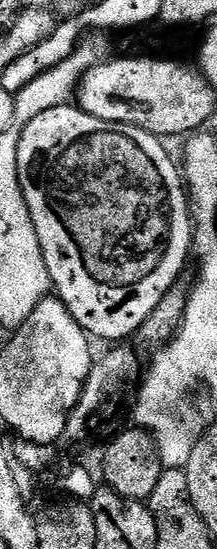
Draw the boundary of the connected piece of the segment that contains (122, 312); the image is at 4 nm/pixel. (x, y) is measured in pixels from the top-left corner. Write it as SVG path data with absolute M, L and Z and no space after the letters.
M68 103L60 104L58 108L43 110L39 118L31 118L31 122L24 124L20 133L17 165L19 166L21 192L26 198L27 210L30 211L31 221L38 235L47 270L50 271L50 282L55 289L55 296L65 304L67 310L74 316L75 322L90 337L98 336L101 340L125 340L128 336L129 339L136 337L143 322L151 318L151 310L155 310L155 306L163 302L165 295L173 289L173 285L182 279L181 271L184 270L189 256L191 260L194 226L189 211L187 188L183 183L183 176L178 165L177 168L173 165L168 150L161 145L164 143L158 137L147 134L147 130L103 122L87 114L81 108L70 106Z

